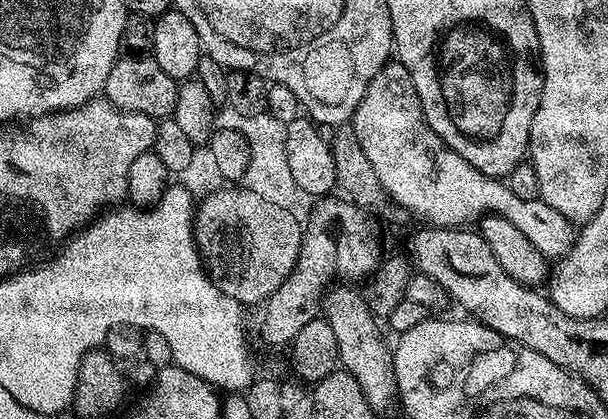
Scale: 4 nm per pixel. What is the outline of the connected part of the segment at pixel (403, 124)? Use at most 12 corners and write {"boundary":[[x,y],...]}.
{"boundary":[[390,60],[350,125],[392,201],[436,228],[491,212],[549,260],[577,227],[478,172]]}

